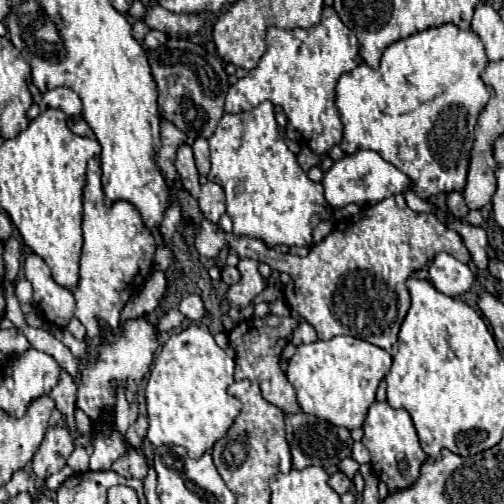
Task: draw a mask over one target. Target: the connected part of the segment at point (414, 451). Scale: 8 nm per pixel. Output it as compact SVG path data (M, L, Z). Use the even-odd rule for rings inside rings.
M376 401L370 407L362 429L364 429L362 443L368 447L368 451L372 455L370 465L372 465L374 473L378 475L378 479L386 483L388 493L412 487L418 481L420 467L422 467L422 463L428 461L428 457L418 443L418 435L416 435L410 415L402 409L392 409L386 401L382 401L382 403Z

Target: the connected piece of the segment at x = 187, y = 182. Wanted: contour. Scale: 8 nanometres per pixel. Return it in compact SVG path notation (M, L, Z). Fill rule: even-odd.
M182 145L178 149L178 157L176 157L176 171L180 173L182 177L182 183L184 183L184 189L198 199L198 171L196 171L196 165L194 165L194 155L192 155L192 147L190 145Z

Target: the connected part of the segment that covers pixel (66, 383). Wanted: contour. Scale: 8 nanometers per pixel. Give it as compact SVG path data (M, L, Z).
M66 371L60 373L58 385L50 391L50 397L56 403L56 409L66 417L76 409L76 381Z

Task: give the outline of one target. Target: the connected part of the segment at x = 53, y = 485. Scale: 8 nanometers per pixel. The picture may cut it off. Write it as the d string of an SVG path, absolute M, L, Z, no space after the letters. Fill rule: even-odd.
M66 465L66 467L62 467L58 473L54 473L54 475L50 475L46 481L44 481L44 489L48 489L48 491L56 491L68 477L72 475L72 469Z

